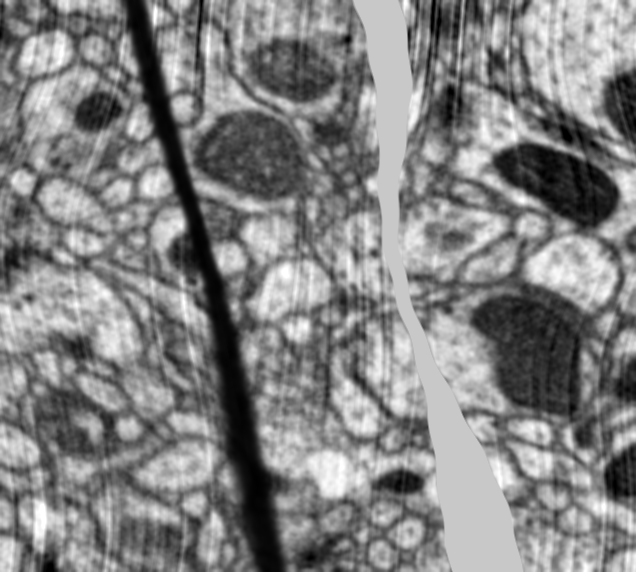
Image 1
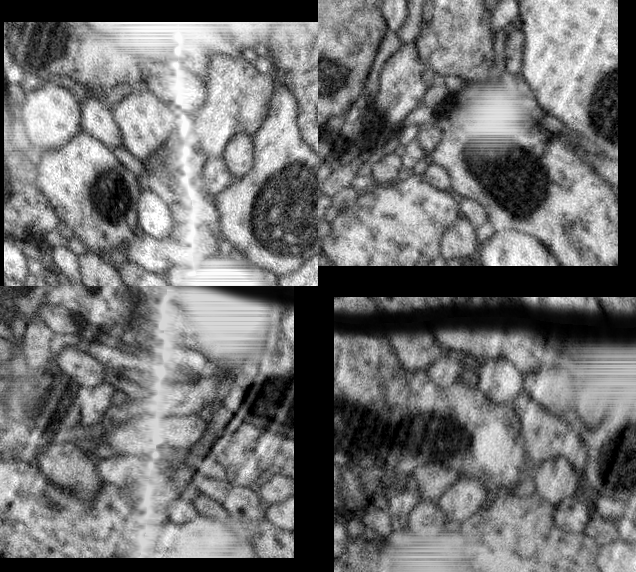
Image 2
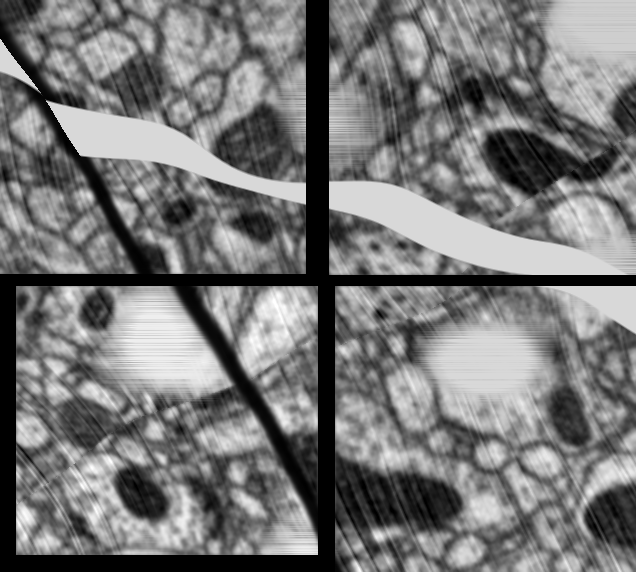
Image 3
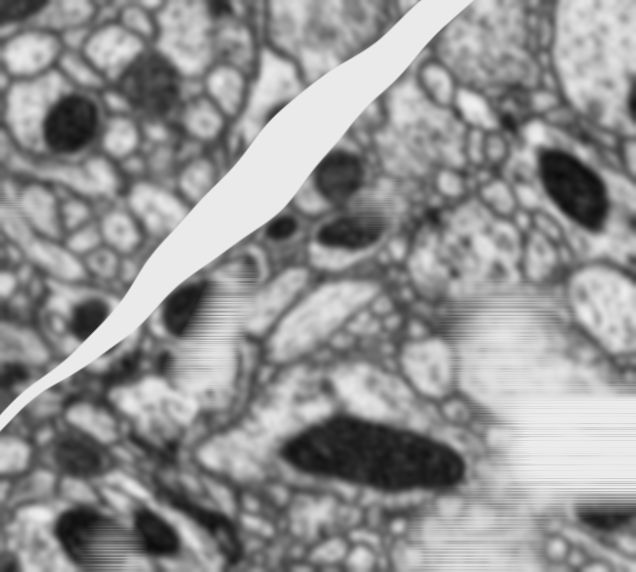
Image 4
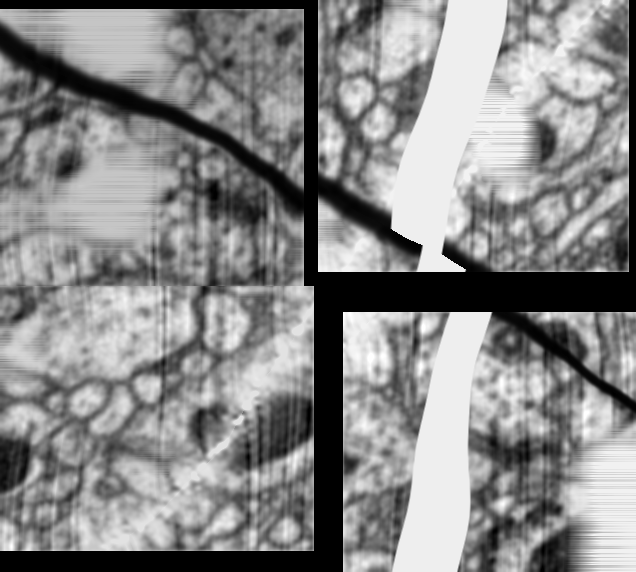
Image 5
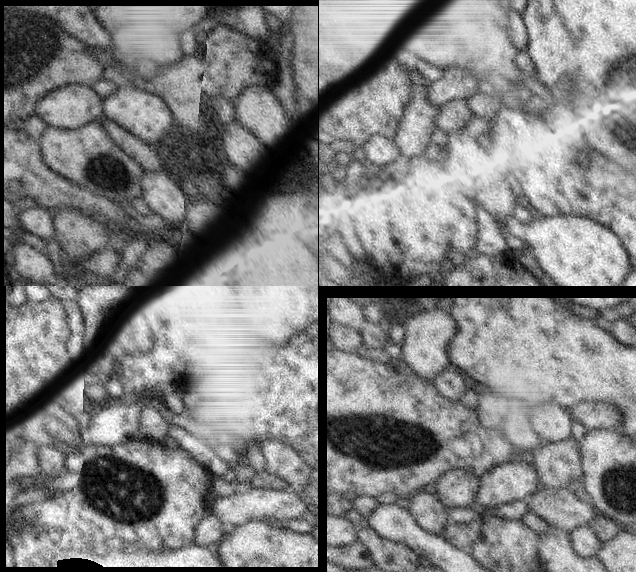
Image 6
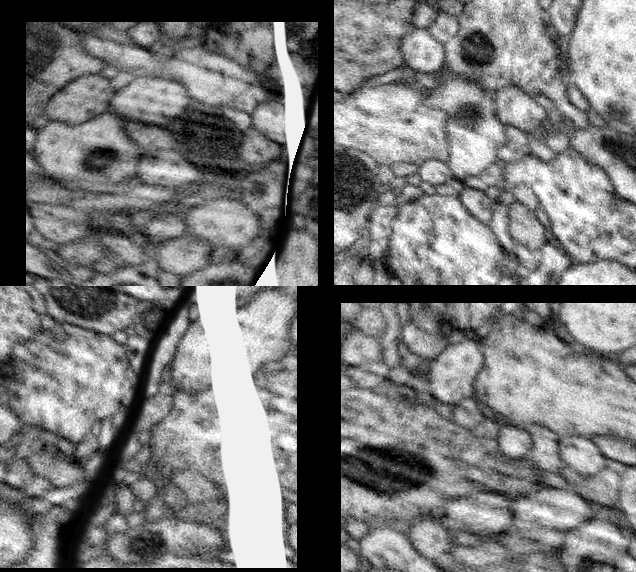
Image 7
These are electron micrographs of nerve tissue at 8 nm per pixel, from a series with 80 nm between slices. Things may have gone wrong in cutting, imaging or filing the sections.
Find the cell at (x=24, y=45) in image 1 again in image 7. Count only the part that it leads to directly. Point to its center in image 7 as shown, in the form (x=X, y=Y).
(x=83, y=101)

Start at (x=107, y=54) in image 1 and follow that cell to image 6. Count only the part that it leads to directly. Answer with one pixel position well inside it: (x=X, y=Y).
(x=144, y=154)

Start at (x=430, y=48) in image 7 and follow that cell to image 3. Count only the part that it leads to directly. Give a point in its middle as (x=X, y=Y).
(x=412, y=47)

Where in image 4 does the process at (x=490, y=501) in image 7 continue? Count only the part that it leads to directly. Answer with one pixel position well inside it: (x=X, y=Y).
(x=450, y=508)

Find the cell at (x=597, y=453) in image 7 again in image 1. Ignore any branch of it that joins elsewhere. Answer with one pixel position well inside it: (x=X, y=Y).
(x=539, y=431)

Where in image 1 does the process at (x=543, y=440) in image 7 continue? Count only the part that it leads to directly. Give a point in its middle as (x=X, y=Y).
(x=541, y=465)

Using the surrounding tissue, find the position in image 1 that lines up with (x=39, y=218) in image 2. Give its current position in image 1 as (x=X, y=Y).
(x=5, y=139)

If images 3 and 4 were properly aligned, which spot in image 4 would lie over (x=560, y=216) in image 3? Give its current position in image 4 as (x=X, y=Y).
(x=577, y=291)

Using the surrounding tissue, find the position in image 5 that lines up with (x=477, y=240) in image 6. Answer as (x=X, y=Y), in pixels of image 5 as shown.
(x=133, y=263)

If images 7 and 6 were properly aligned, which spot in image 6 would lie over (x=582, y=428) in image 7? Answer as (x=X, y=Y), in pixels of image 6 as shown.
(x=559, y=396)

